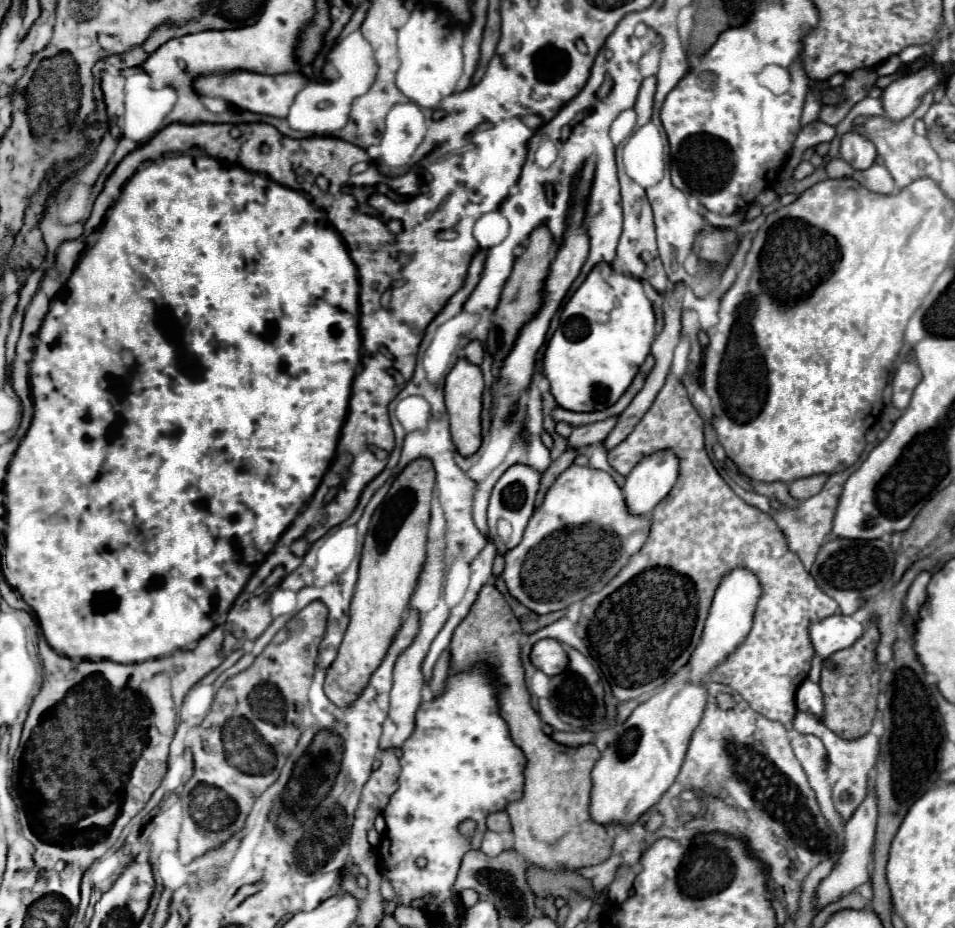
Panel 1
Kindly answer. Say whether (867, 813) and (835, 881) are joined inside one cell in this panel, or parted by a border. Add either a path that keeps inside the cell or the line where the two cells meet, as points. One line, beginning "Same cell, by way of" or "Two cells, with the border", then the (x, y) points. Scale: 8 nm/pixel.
Same cell, by way of (857, 848)

